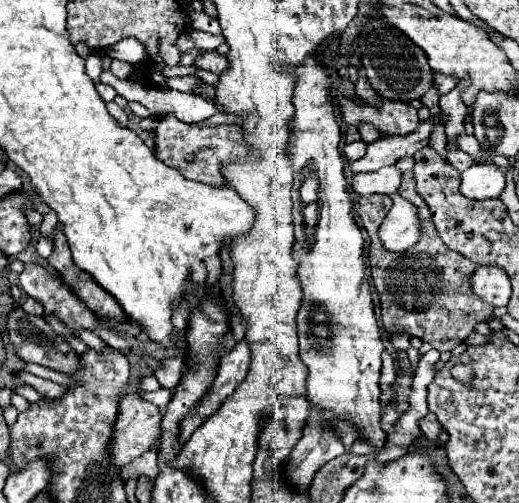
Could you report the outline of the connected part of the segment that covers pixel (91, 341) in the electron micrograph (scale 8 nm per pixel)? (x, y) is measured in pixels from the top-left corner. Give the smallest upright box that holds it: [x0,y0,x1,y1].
[77,333,105,351]

